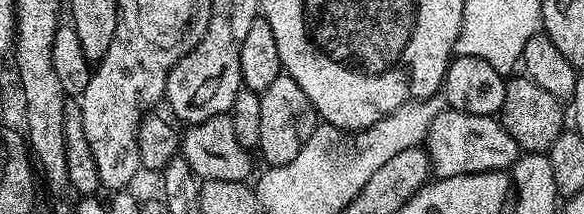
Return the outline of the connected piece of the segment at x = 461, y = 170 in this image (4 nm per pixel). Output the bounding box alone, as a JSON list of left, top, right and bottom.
[425,110,521,178]

